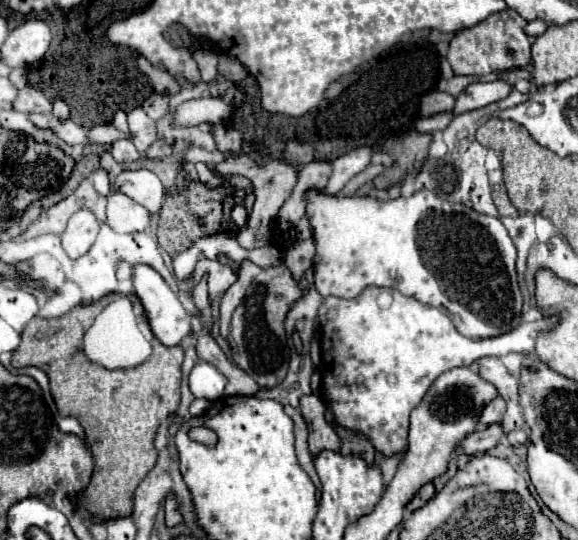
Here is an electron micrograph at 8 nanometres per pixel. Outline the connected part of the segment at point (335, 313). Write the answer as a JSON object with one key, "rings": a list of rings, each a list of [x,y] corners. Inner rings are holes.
{"rings":[[[367,286],[357,298],[351,300],[327,296],[323,306],[319,308],[319,320],[325,340],[321,364],[321,398],[331,406],[333,428],[347,428],[365,434],[371,440],[373,448],[383,456],[395,456],[407,450],[409,414],[417,406],[417,402],[421,402],[425,390],[429,390],[429,386],[441,372],[447,372],[455,366],[471,366],[483,356],[505,356],[509,352],[533,354],[537,332],[549,330],[557,322],[557,318],[521,322],[521,326],[517,326],[517,330],[509,330],[509,334],[473,340],[457,332],[445,310],[425,306],[415,298],[403,296],[395,288],[379,286]]]}

